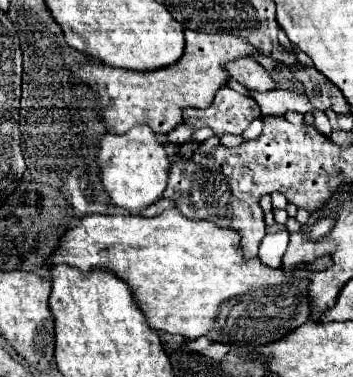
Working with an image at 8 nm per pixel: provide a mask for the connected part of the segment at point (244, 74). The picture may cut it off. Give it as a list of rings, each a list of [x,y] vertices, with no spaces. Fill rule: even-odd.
[[[252,57],[236,59],[236,61],[228,63],[228,73],[238,83],[246,85],[250,91],[272,91],[272,89],[276,89],[276,83],[270,77],[270,73]]]

